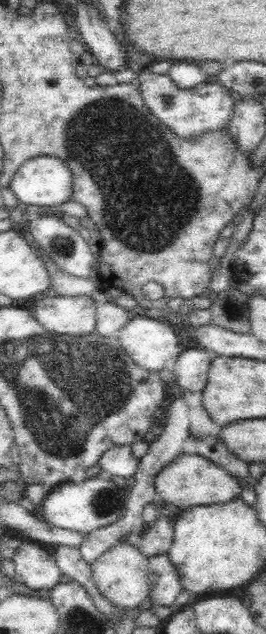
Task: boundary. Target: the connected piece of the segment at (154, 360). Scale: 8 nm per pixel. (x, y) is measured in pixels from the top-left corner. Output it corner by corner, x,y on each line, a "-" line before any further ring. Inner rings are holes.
146,316
131,318
120,330
118,340
122,348
132,357
132,360
150,372
172,369
174,360
180,354
178,336
174,327
165,322
156,321

